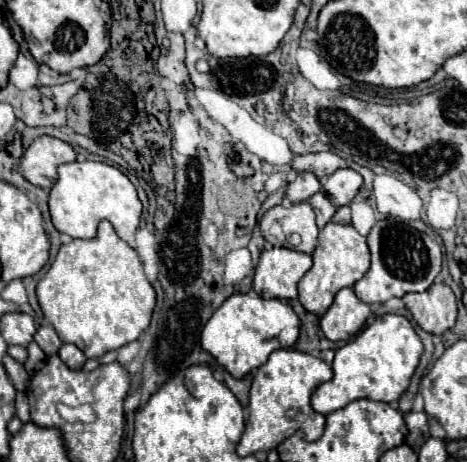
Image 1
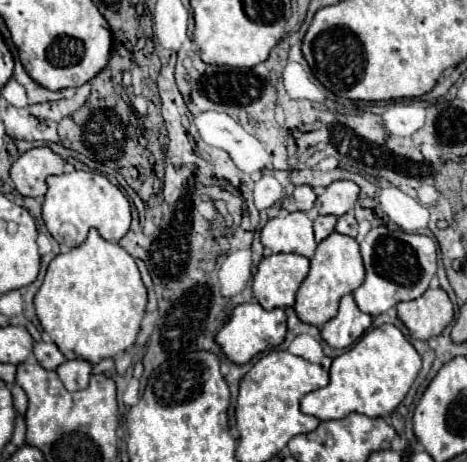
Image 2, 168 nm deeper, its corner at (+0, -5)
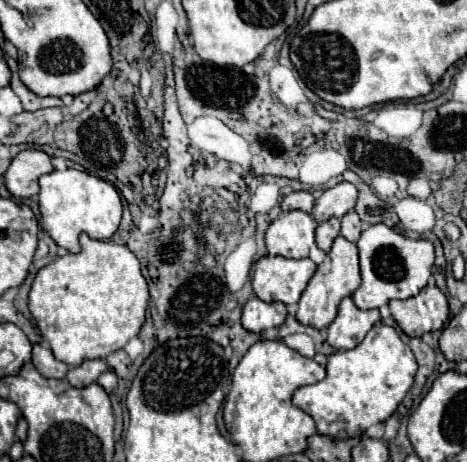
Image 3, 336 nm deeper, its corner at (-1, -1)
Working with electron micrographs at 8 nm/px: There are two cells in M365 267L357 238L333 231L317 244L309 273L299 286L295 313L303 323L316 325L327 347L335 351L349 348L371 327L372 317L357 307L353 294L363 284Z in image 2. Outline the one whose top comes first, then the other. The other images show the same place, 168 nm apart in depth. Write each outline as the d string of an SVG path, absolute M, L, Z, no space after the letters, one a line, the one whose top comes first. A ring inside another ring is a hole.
M333 231L317 244L315 254L310 260L309 273L299 286L294 306L297 317L303 323L322 328L322 325L335 317L340 299L354 293L363 284L365 274L360 242L357 238Z
M353 294L345 295L335 317L320 328L322 338L335 351L349 348L371 327L372 317L357 307Z

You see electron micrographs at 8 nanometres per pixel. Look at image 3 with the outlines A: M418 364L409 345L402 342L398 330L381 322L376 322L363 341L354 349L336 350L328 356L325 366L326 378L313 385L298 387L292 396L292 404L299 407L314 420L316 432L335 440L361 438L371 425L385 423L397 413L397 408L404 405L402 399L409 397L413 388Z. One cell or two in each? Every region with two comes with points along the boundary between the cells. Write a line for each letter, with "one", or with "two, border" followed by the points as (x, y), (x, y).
A: one

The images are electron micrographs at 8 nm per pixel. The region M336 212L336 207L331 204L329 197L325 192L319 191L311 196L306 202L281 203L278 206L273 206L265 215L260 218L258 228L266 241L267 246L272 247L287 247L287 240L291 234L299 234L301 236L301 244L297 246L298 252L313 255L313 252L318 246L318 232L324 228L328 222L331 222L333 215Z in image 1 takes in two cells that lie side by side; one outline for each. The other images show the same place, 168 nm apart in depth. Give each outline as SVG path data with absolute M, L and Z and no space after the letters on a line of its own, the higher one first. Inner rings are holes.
M319 191L306 201L315 211L316 224L318 229L322 229L328 222L331 222L336 212L336 207L331 204L325 192Z
M307 202L281 203L273 206L258 223L260 233L267 246L287 247L287 240L291 234L301 236L298 252L313 255L318 246L318 229L315 211Z

